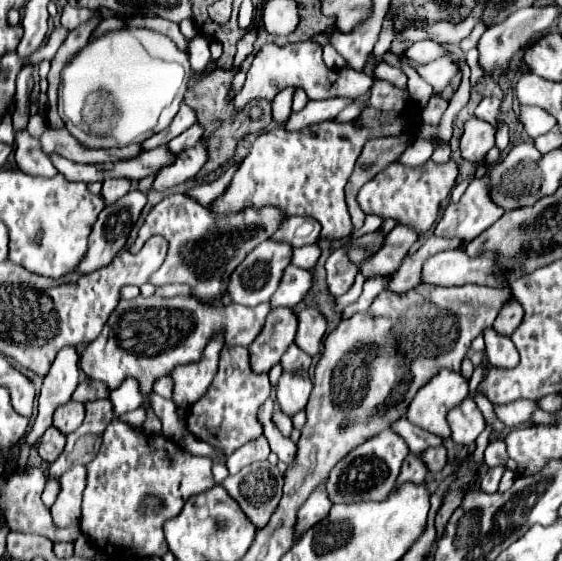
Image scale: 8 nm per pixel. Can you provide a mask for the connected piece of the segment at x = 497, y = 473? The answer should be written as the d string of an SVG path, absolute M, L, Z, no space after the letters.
M490 467L484 477L482 477L482 485L480 489L486 493L496 493L498 491L498 483L502 479L502 473L506 471L506 467Z

